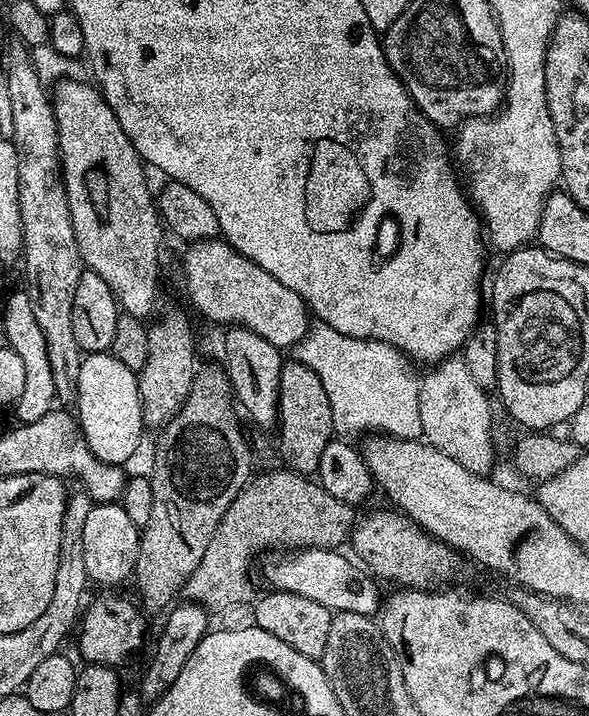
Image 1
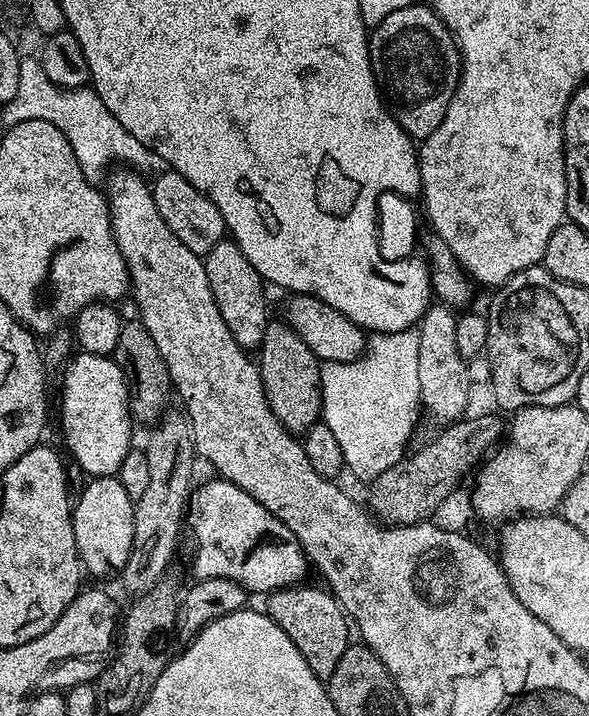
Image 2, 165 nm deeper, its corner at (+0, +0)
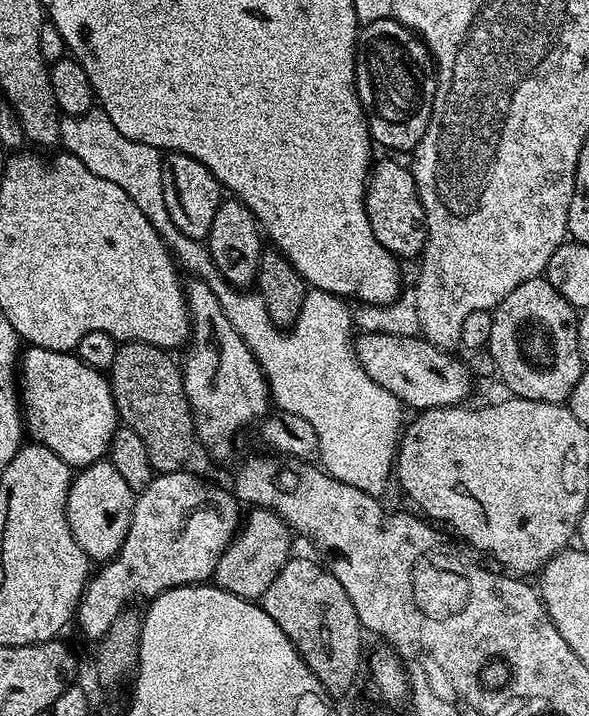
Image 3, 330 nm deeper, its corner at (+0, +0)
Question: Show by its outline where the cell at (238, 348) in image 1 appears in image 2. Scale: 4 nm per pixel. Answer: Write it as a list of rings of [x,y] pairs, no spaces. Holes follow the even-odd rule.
[[[225,238],[203,257],[204,269],[206,270],[206,282],[210,282],[210,294],[214,294],[214,302],[218,302],[218,311],[234,334],[234,342],[245,350],[259,349],[262,338],[266,334],[270,317],[268,317],[268,300],[264,297],[266,282],[250,266],[246,254],[235,244],[231,238]]]

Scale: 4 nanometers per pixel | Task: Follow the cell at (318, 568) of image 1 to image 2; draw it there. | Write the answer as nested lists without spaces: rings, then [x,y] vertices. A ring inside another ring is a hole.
[[[223,478],[211,479],[191,493],[186,509],[186,528],[192,531],[193,577],[230,578],[249,594],[299,585],[310,565],[290,526],[274,518],[266,506],[254,502],[246,490]]]

